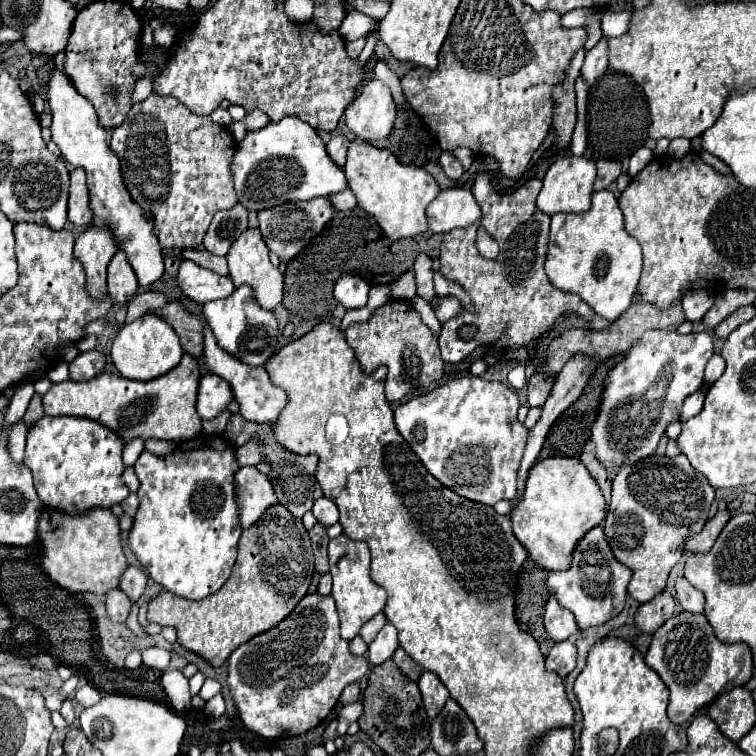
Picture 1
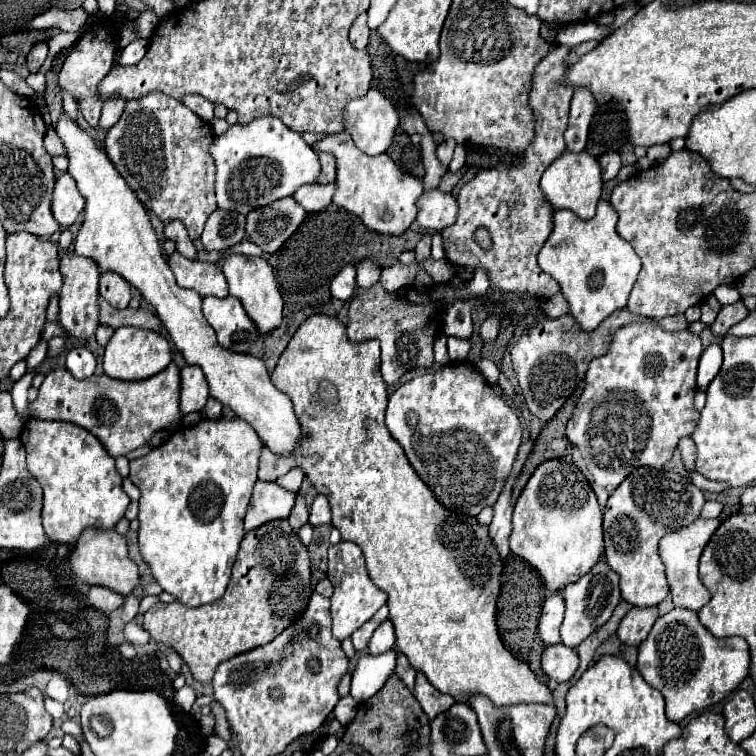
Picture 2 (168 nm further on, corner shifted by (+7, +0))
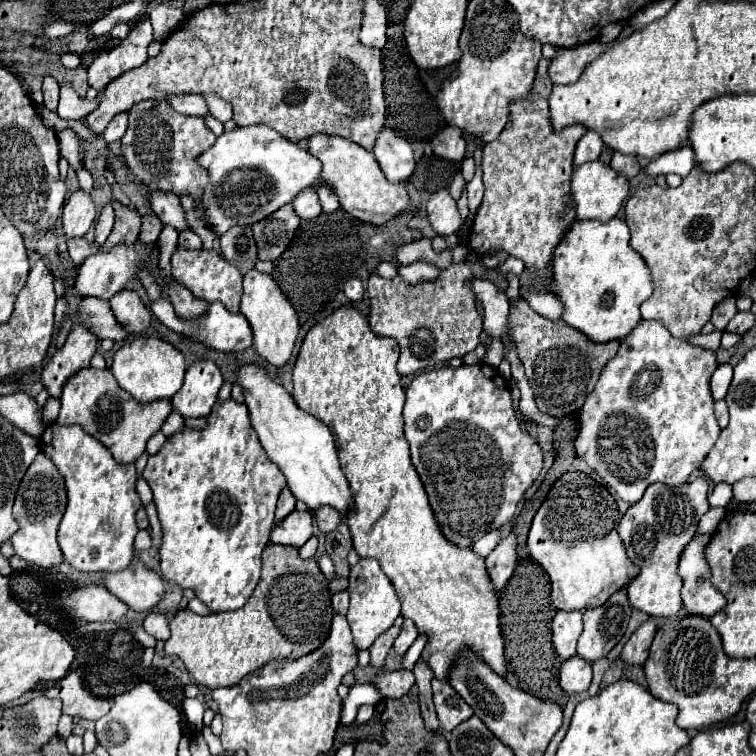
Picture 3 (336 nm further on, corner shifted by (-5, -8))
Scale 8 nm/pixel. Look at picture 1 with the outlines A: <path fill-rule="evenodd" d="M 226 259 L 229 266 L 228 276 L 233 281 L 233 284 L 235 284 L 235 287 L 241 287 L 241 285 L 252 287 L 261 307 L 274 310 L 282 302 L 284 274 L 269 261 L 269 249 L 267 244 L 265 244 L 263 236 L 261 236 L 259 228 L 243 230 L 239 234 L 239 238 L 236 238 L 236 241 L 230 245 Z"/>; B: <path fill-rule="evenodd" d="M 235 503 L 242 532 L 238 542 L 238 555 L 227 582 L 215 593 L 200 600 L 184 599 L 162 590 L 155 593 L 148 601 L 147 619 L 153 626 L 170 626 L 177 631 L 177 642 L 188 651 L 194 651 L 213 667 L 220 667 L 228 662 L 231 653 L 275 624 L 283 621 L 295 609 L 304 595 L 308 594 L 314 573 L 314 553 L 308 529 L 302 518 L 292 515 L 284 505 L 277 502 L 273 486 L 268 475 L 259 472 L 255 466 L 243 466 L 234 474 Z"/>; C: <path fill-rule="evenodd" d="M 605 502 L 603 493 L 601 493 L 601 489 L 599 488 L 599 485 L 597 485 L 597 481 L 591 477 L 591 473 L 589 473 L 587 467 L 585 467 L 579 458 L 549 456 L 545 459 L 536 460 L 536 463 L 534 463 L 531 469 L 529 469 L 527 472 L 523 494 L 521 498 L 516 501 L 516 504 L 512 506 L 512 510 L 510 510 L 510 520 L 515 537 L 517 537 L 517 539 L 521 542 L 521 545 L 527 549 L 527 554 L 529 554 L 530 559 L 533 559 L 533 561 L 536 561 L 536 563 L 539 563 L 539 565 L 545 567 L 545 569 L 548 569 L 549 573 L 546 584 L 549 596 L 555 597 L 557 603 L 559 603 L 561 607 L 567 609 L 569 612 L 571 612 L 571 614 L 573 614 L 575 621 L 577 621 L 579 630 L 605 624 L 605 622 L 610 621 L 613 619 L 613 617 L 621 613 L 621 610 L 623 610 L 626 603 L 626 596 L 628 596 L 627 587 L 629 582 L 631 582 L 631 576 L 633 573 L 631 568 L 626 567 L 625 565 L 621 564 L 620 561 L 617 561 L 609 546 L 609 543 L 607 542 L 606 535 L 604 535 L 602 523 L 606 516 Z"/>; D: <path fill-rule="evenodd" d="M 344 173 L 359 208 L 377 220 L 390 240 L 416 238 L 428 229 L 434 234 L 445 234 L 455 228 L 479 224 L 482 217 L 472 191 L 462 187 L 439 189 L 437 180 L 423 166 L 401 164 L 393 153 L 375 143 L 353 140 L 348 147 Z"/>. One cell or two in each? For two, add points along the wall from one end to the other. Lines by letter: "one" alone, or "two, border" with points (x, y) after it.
A: one
B: two, border (277, 503), (272, 504), (252, 524), (242, 530)
C: two, border (601, 525), (592, 526), (579, 539), (570, 552), (570, 563), (566, 568), (549, 571)
D: two, border (442, 190), (425, 208), (429, 228)

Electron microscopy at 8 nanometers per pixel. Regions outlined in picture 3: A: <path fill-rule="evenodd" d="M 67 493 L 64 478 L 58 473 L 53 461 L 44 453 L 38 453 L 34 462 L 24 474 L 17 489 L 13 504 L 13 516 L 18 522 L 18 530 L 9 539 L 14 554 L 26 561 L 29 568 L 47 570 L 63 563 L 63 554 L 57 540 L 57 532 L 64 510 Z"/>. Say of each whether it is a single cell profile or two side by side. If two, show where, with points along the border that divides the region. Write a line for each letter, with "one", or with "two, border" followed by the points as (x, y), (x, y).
A: one

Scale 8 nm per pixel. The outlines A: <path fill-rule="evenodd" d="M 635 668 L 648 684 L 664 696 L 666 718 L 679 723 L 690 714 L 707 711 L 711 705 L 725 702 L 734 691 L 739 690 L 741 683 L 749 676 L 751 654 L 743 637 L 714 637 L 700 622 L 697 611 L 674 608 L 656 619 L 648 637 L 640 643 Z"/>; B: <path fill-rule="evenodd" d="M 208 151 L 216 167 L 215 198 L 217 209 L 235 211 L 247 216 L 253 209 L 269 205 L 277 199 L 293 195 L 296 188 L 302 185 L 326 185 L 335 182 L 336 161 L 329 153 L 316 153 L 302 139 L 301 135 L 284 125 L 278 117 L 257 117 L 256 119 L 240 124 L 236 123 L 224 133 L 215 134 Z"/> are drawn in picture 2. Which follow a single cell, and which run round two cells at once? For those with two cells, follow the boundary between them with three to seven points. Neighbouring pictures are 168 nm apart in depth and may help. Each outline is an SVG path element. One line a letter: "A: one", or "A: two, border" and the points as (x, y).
A: one
B: two, border (319, 153), (320, 167), (315, 183)

